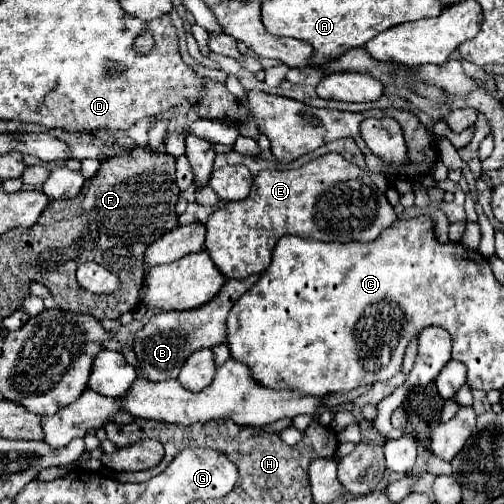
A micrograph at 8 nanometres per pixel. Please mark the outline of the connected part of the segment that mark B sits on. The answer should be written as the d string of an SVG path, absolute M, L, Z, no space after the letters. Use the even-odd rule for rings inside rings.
M253 275L249 279L227 279L223 289L205 305L185 311L163 311L159 315L153 315L147 325L135 335L135 355L139 365L143 367L145 375L155 381L167 381L177 379L181 365L187 361L187 357L199 349L213 349L221 343L225 343L225 321L227 313L231 311L233 303L255 283L259 281L259 275Z

